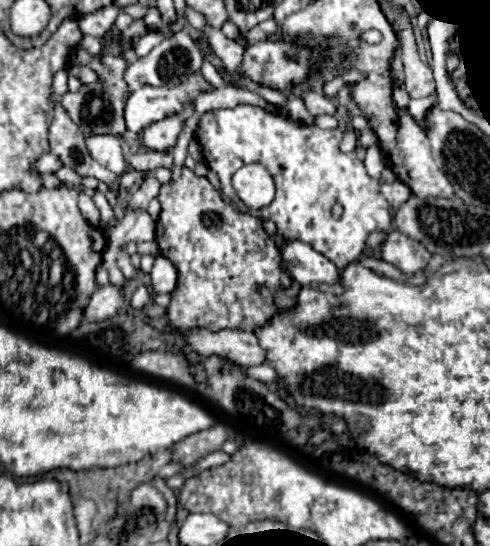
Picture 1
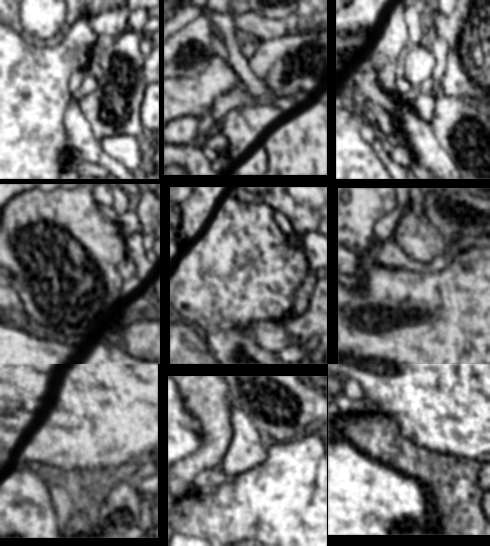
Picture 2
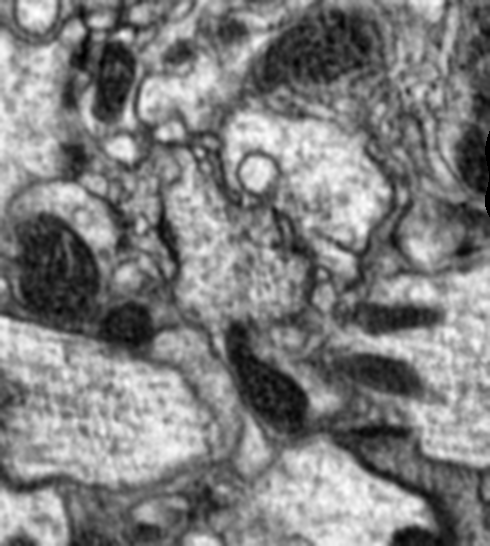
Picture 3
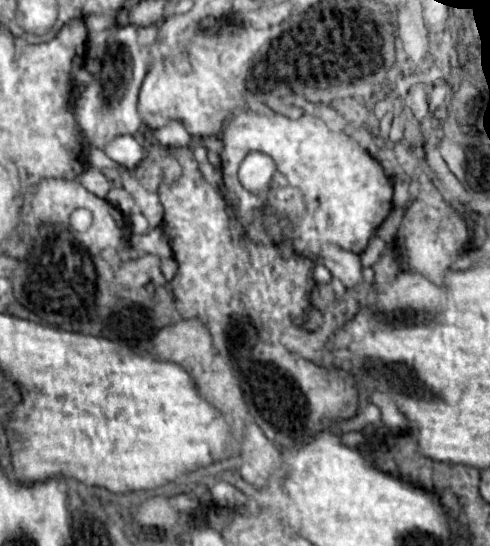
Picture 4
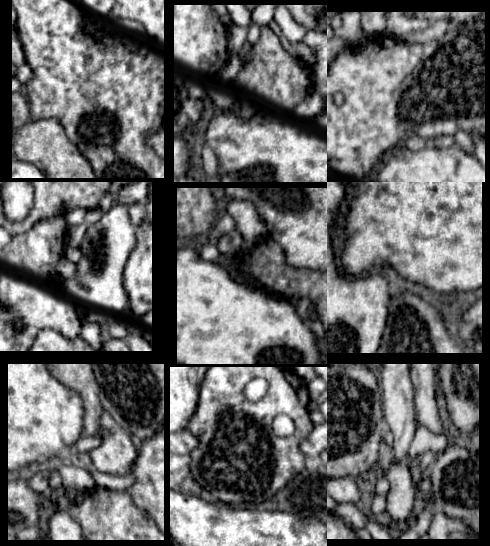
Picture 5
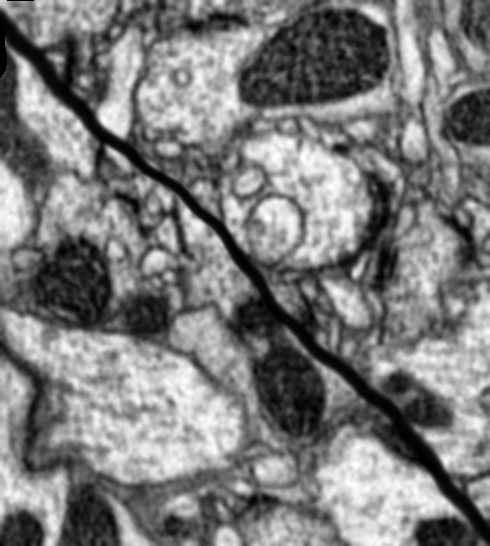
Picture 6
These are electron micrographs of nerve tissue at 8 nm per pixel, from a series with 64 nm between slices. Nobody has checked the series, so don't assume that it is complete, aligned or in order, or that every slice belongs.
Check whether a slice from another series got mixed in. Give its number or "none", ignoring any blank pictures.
none

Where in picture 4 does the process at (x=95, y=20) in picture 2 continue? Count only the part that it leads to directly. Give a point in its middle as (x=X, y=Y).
(x=95, y=24)

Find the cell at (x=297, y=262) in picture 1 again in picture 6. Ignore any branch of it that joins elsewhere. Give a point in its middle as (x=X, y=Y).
(x=351, y=305)

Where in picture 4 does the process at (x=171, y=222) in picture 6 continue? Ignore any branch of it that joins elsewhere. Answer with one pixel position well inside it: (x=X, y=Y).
(x=155, y=243)

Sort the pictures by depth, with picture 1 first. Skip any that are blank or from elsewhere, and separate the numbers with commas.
1, 2, 3, 4, 5, 6

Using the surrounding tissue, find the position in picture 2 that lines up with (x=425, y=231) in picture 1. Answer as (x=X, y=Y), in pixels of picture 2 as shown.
(x=432, y=218)

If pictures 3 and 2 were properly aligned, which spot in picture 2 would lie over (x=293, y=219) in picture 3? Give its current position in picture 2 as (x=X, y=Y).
(x=292, y=217)

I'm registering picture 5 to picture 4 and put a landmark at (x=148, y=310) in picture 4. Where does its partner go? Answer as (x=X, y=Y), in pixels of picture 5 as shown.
(x=323, y=480)

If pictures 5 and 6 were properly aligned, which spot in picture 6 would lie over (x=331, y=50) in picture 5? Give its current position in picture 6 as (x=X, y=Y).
(x=174, y=31)

